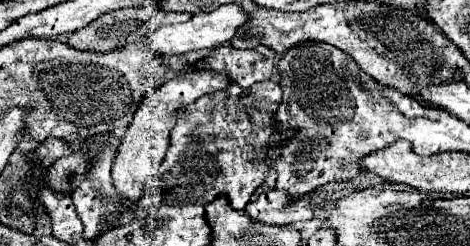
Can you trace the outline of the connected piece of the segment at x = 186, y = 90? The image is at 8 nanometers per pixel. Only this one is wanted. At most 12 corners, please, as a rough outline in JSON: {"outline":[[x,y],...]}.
{"outline":[[196,69],[144,97],[112,165],[122,211],[140,199],[170,143],[176,109],[224,89]]}

